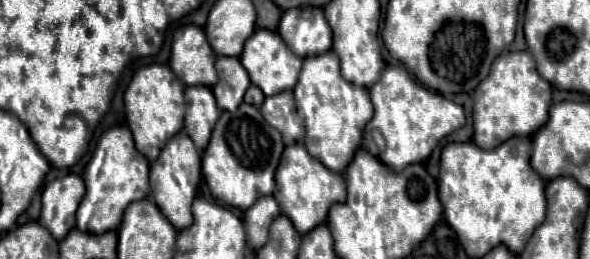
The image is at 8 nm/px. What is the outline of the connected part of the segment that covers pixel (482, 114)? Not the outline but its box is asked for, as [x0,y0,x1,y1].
[474,52,552,148]

